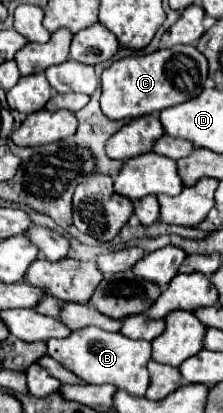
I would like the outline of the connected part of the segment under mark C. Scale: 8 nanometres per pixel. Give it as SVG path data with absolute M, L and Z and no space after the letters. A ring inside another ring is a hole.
M175 45L151 55L115 61L101 75L101 109L109 119L133 119L195 99L207 81L207 59L195 45Z

